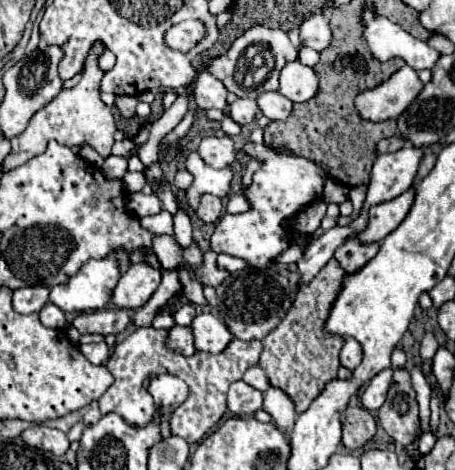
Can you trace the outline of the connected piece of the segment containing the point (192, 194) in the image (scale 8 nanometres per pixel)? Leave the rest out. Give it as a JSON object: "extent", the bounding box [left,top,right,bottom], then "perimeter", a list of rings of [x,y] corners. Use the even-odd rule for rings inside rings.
{"extent":[185,151,233,211],"perimeter":[[[191,151],[185,161],[185,169],[193,175],[191,187],[185,191],[185,203],[187,211],[197,211],[199,201],[205,193],[219,197],[221,201],[227,201],[231,193],[231,181],[233,181],[233,167],[225,169],[213,169],[209,167],[197,151]]]}

